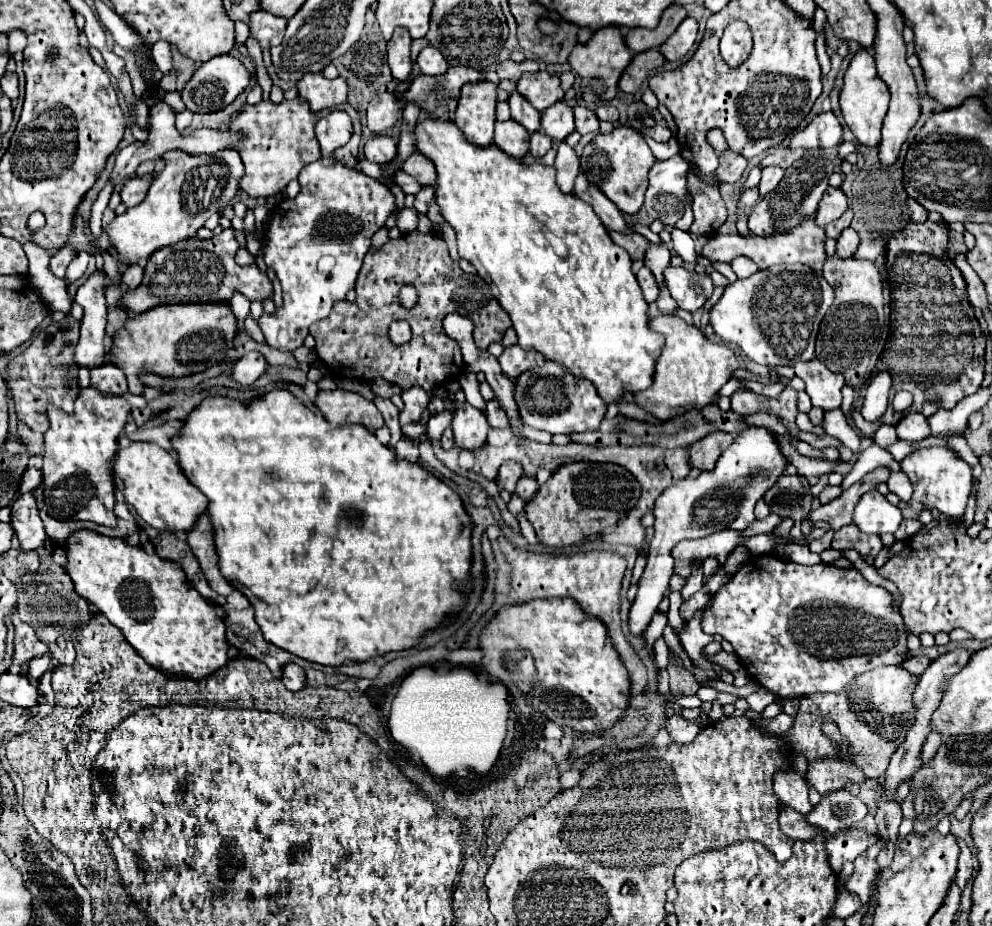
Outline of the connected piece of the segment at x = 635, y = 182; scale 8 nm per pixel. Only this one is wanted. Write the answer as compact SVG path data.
M616 126L610 134L598 134L584 146L580 168L592 184L596 184L622 212L636 214L644 204L648 172L654 166L654 156L640 132L628 126Z

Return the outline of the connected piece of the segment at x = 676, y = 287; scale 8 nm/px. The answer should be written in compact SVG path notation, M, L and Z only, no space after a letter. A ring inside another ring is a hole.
M668 266L664 272L664 278L666 278L668 290L672 298L676 300L678 308L688 310L688 312L700 310L704 302L712 296L712 290L714 290L712 278L708 274L696 274L684 268ZM696 278L698 278L698 284L696 284Z

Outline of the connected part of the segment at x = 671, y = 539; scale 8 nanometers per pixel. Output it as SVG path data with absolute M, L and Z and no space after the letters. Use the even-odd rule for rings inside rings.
M746 428L746 432L740 432L734 442L724 450L724 454L718 458L714 470L702 470L696 478L684 478L678 480L678 484L672 484L666 488L654 506L656 524L654 524L654 536L648 548L648 564L638 584L636 600L630 608L630 632L634 636L640 636L646 626L650 624L652 614L658 610L658 604L664 598L664 592L668 590L668 582L674 574L674 558L672 548L680 540L694 540L704 538L714 532L720 532L724 528L742 530L748 524L754 522L754 504L756 502L730 502L728 496L738 494L754 494L764 498L764 494L776 484L778 476L784 474L786 458L782 456L782 450L778 448L778 440L768 428ZM728 512L734 512L734 518L728 516Z

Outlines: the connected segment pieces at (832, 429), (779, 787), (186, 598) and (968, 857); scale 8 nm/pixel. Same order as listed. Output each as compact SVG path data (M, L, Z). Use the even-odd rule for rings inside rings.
M838 410L838 416L834 416L834 412L826 412L824 430L826 430L826 434L838 438L838 440L840 440L844 446L848 446L852 452L858 450L858 446L860 446L860 436L858 436L856 430L846 422L842 410Z
M794 770L776 774L776 778L774 778L774 792L786 806L794 808L796 812L802 812L804 816L814 808L810 804L810 798L808 798L808 784L806 784L806 780Z
M80 530L70 536L66 556L66 572L70 574L76 592L94 604L116 628L120 628L124 638L150 666L172 676L200 680L214 674L216 668L222 668L228 662L230 644L226 640L224 622L216 618L214 606L194 590L178 564L162 560L156 554L146 554L142 548L134 548L122 538L108 538L90 530Z
M958 840L958 844L960 844L960 860L958 860L956 880L958 880L958 886L964 888L966 882L970 880L970 876L972 876L972 852L970 852L970 848L966 846L966 842Z

